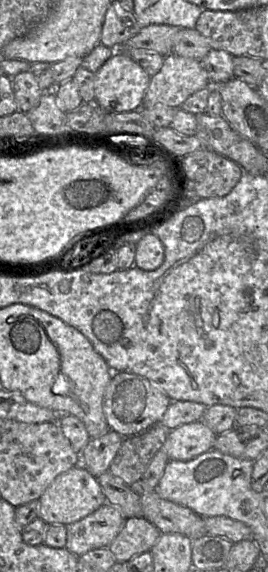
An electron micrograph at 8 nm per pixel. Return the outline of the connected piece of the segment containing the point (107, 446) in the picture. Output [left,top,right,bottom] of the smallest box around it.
[81,430,124,478]

